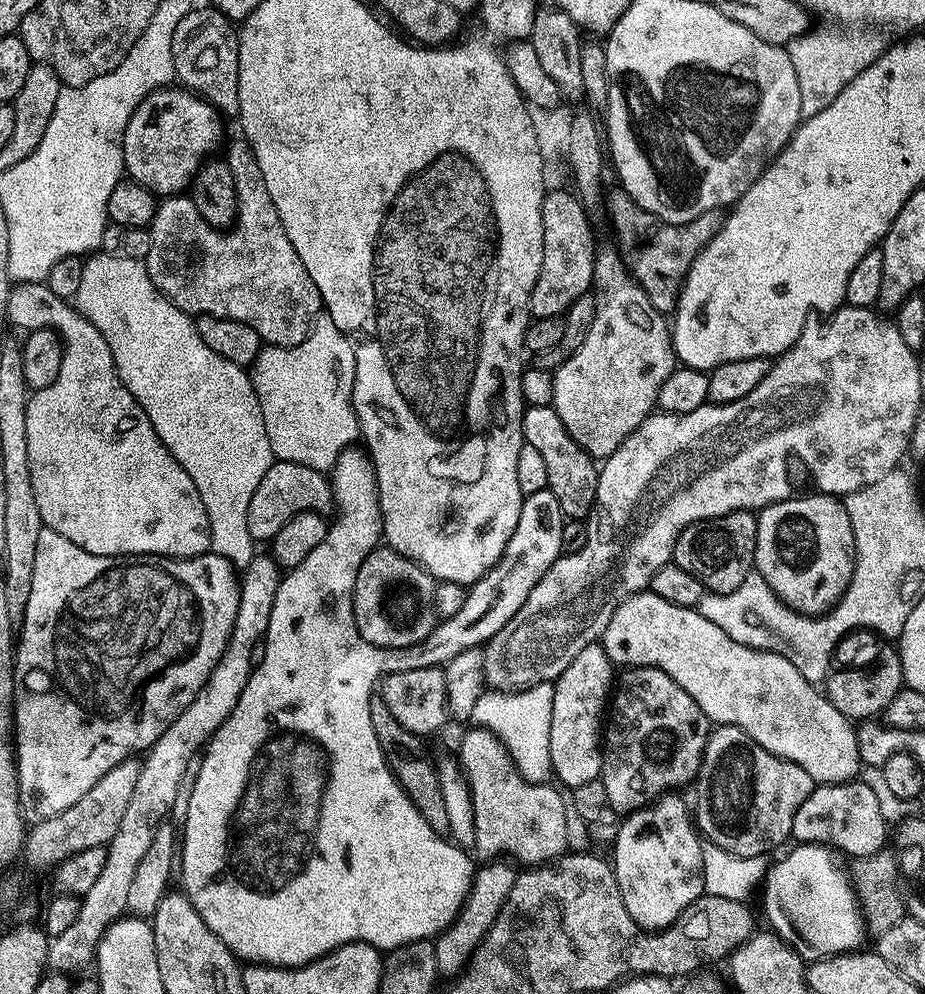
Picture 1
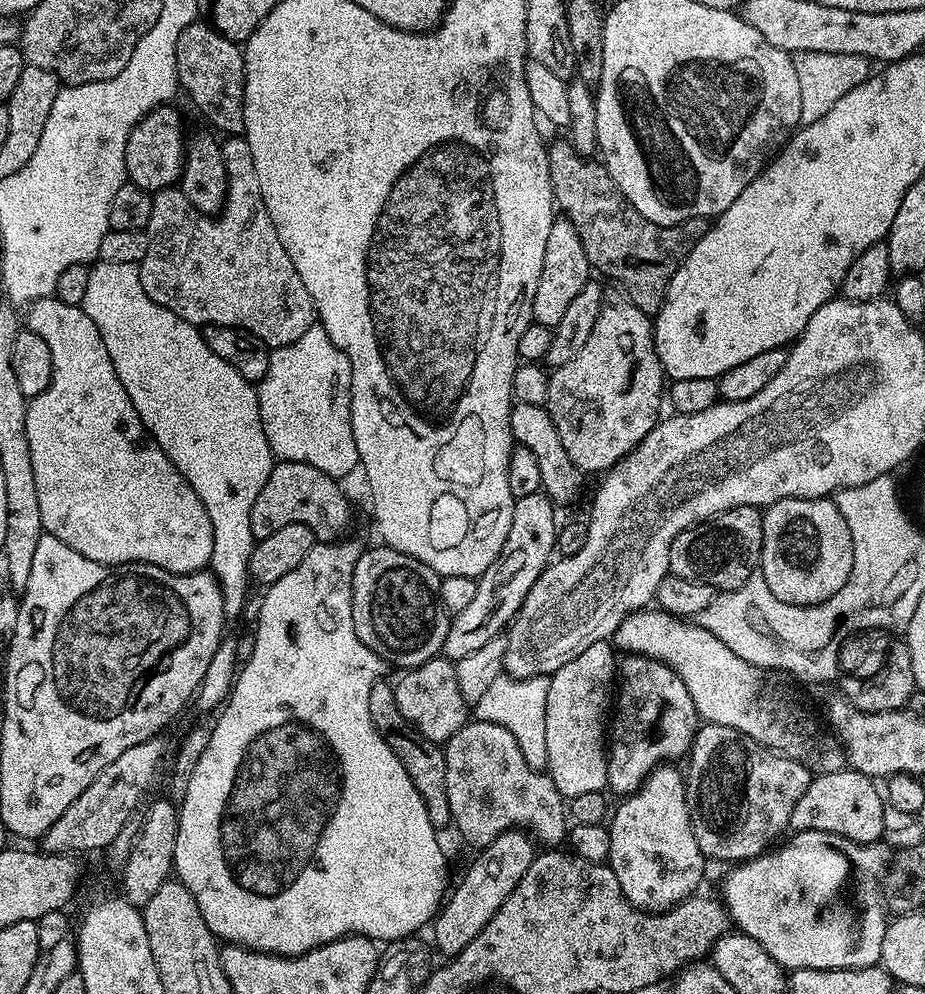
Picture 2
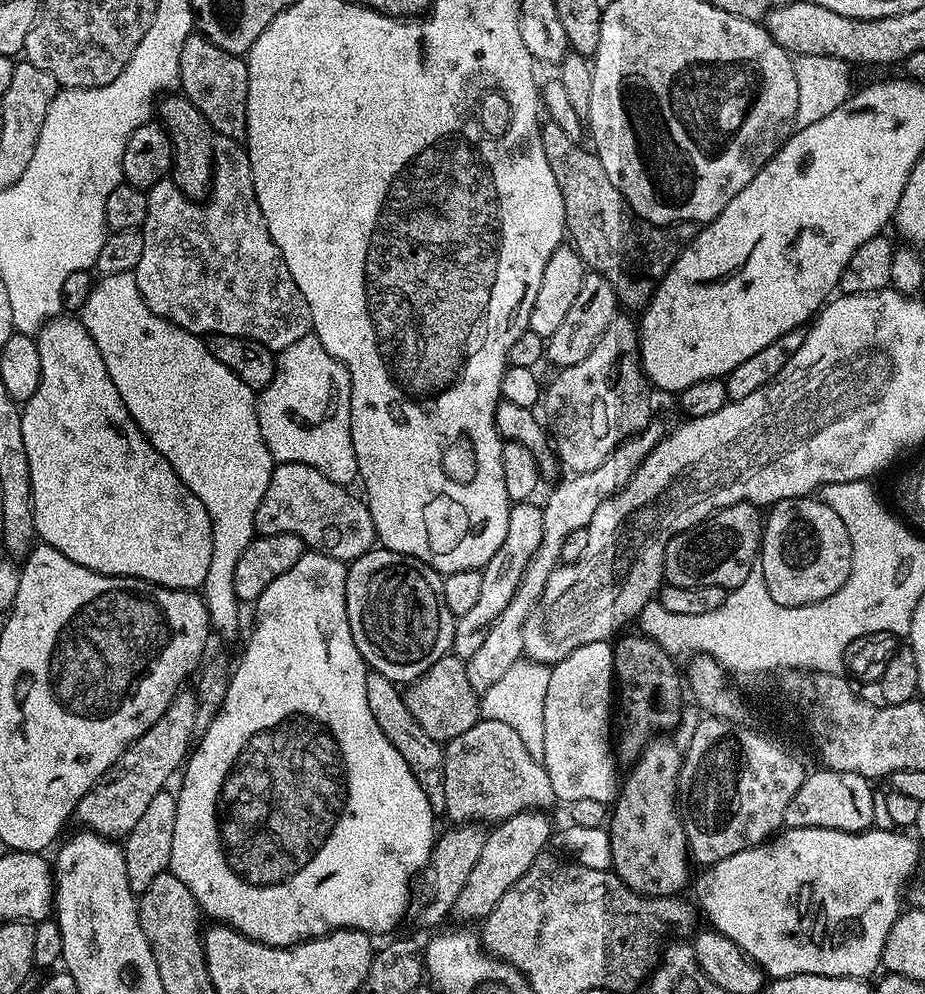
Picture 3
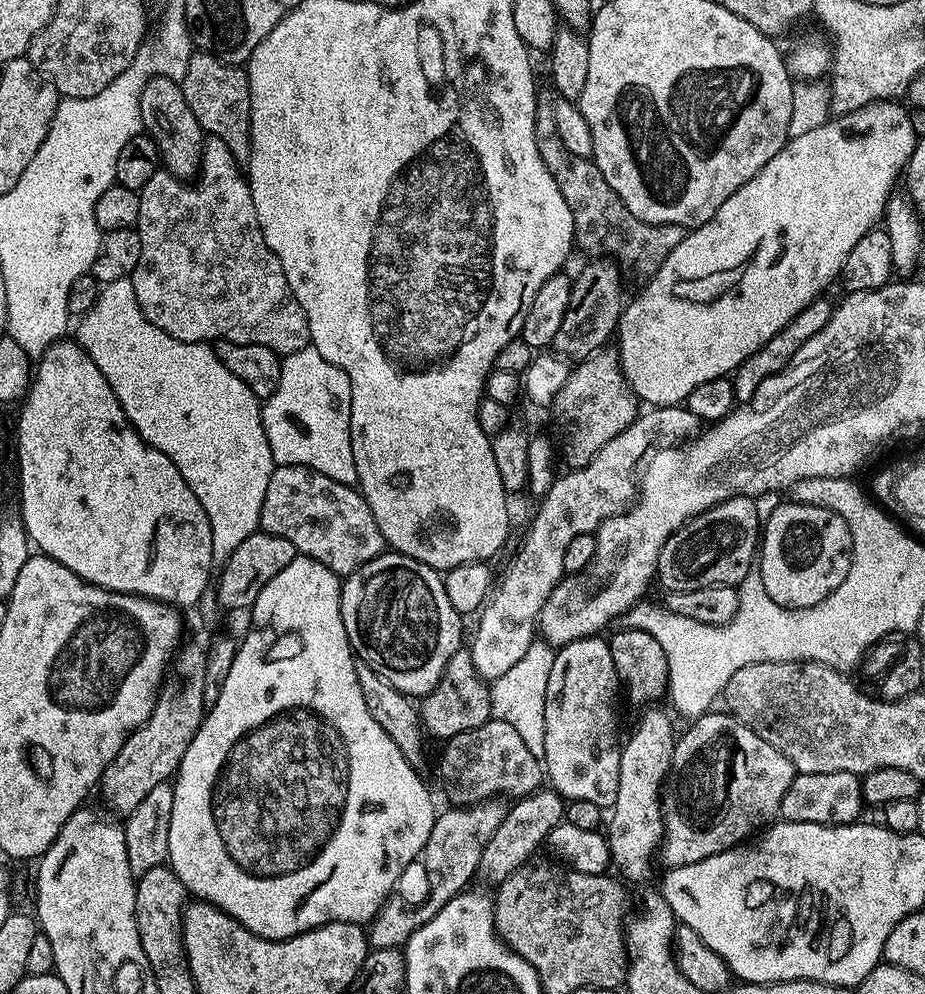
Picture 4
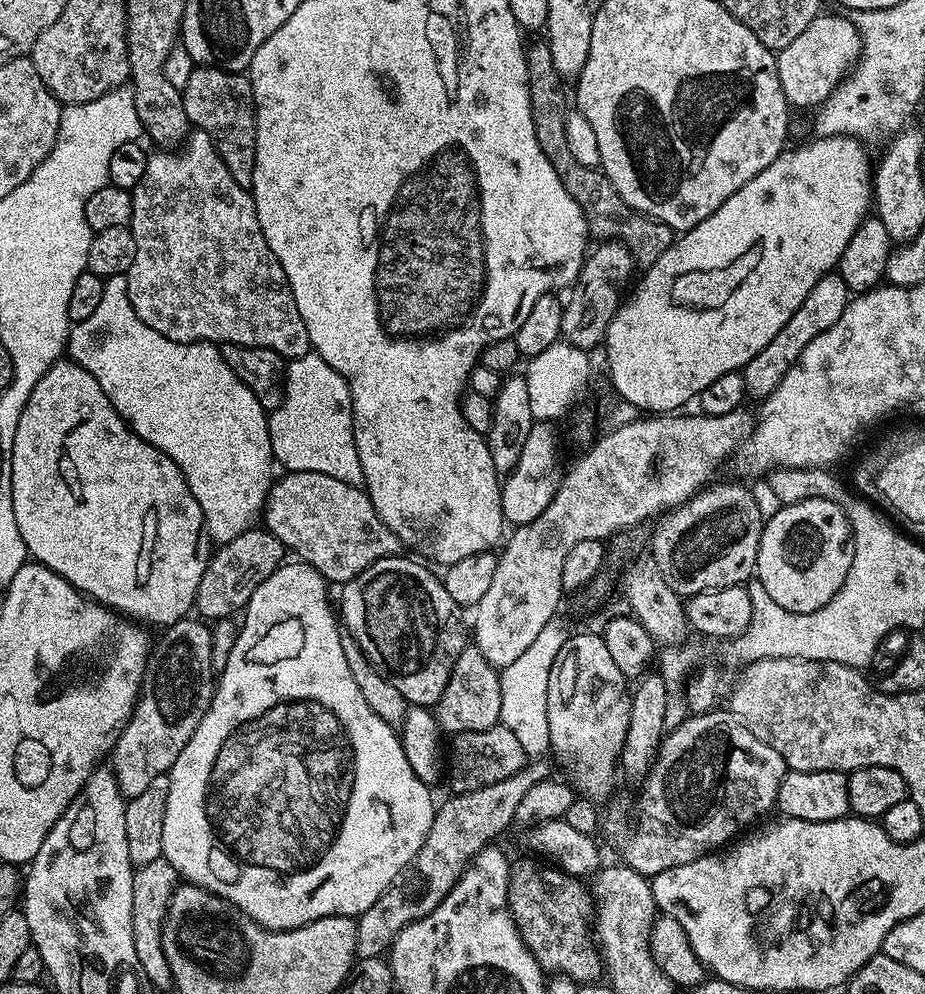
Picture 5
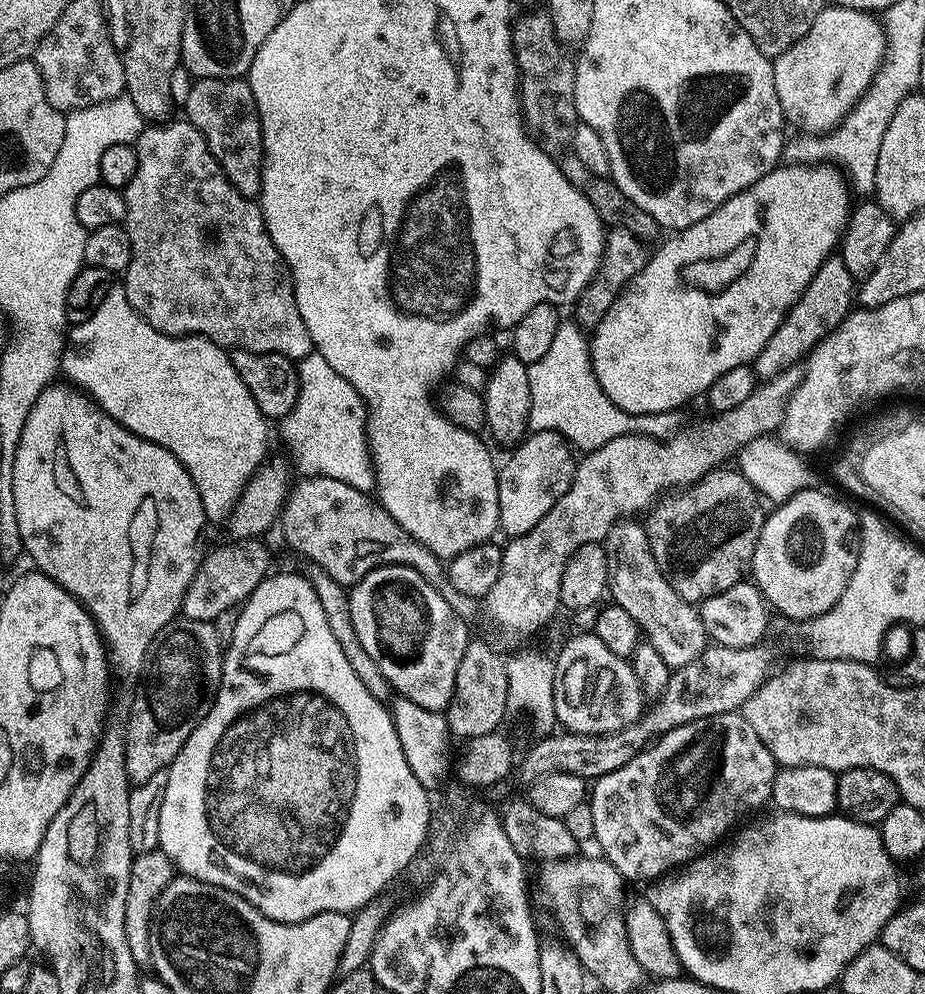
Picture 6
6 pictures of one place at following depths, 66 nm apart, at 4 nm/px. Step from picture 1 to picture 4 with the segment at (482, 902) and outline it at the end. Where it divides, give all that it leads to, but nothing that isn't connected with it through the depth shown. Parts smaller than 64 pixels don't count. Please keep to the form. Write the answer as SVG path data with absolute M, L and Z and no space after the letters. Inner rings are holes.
M537 790L528 796L521 796L515 801L516 804L505 811L502 818L502 826L494 830L494 838L486 842L486 850L482 850L480 859L479 879L484 879L485 885L499 886L503 880L520 865L529 863L537 855L536 852L548 839L548 831L558 826L564 820L566 801L551 790ZM545 791L545 792L544 792ZM536 852L536 853L535 853ZM488 883L488 884L487 884Z

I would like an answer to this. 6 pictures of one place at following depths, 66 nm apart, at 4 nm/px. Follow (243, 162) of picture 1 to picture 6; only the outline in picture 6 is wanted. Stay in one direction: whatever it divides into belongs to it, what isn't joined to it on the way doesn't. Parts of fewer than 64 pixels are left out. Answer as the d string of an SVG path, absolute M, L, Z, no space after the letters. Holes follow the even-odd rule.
M187 118L176 119L156 122L145 127L140 139L134 145L138 158L138 170L134 170L134 178L130 178L130 182L122 189L126 202L126 227L132 247L130 266L122 274L122 286L126 290L126 298L130 298L130 306L134 306L134 310L138 310L140 317L150 322L150 326L154 326L154 330L167 336L204 336L225 350L241 348L251 352L273 352L289 356L294 362L300 361L302 357L309 356L314 351L312 339L306 330L306 322L302 322L302 314L298 314L298 302L294 294L292 276L284 264L282 254L272 245L259 203L234 190L232 183L224 177L224 171L218 166L214 154L210 154L210 146L202 133Z

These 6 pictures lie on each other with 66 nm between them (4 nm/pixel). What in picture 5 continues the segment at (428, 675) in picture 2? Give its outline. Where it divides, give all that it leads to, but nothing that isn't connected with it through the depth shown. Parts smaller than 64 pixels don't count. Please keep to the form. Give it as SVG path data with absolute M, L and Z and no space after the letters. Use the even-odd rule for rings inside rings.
M475 646L464 647L462 654L458 654L458 662L454 662L454 670L450 670L446 690L442 690L434 706L440 731L444 734L455 734L470 730L490 730L500 723L501 710L502 686L498 669L486 662L486 658L482 658L482 650Z

